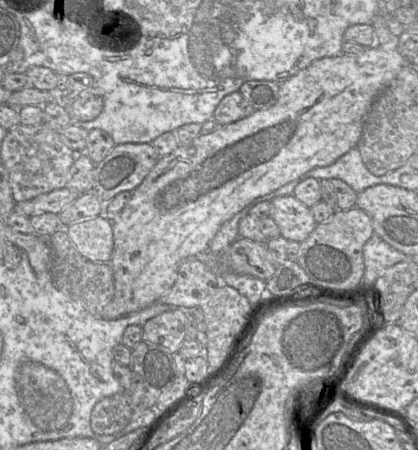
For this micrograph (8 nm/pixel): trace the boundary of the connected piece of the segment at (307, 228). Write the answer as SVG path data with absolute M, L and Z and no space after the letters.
M293 195L278 196L271 202L271 218L277 224L281 236L288 242L305 241L317 226L310 208Z

